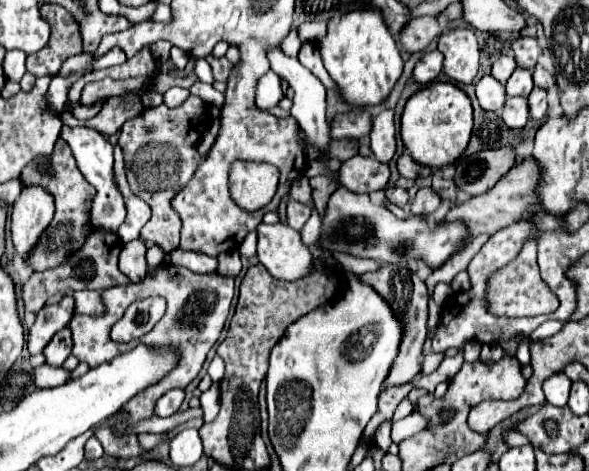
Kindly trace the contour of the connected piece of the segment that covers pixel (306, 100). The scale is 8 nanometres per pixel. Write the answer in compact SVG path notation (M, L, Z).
M278 46L276 48L270 48L268 50L268 60L270 60L270 68L280 74L292 88L294 88L294 104L290 108L290 116L296 118L296 122L304 128L304 132L308 134L308 140L318 148L318 150L326 150L328 142L330 142L330 136L328 136L328 122L324 118L324 112L326 112L326 90L322 86L320 80L316 80L300 62L298 58L292 58L292 56L286 56Z

